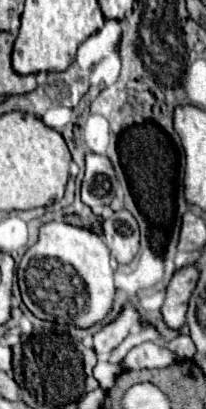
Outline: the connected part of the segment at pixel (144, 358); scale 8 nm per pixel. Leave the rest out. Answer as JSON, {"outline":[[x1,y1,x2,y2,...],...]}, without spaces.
{"outline":[[144,342,126,354,124,370,128,370,128,368,132,368,132,370,140,370,140,368,162,370,162,368,168,368,170,364,174,364,176,358,178,356,174,352,170,352,168,348,158,346,154,342]]}

